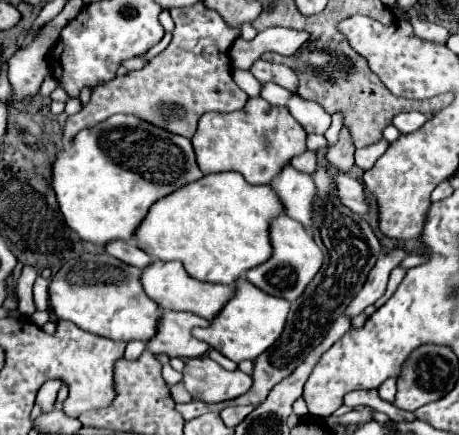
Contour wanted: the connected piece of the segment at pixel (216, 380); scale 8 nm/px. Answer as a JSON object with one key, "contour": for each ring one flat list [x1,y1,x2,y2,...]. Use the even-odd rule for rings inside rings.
{"contour":[[208,355,188,359,182,371,184,385,194,399,204,403,220,403,244,395,252,387,252,377,236,371,222,369]]}

